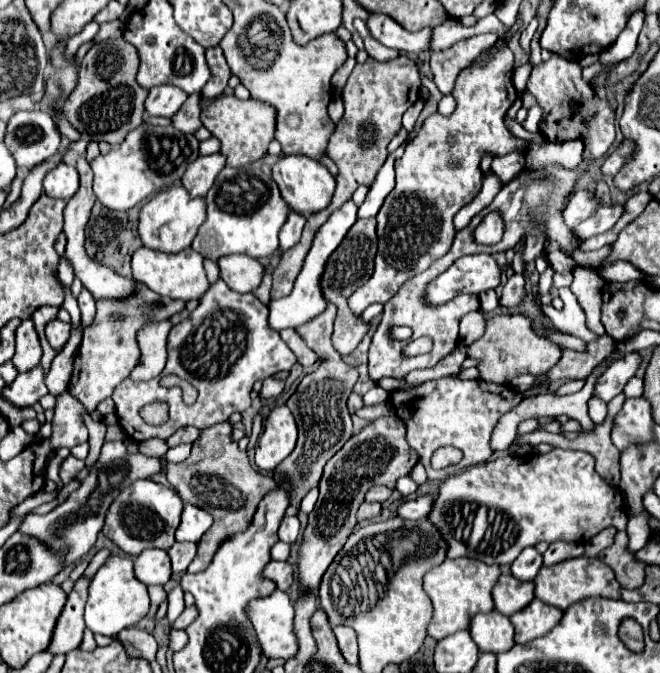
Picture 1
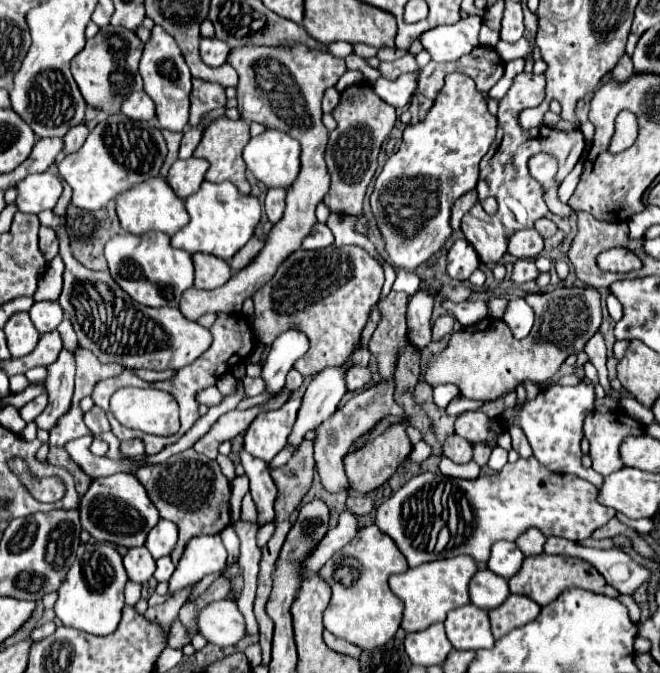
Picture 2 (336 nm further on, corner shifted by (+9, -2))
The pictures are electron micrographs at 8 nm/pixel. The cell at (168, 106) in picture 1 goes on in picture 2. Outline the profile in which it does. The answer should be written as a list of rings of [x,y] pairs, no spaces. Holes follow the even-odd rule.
[[[135,92],[123,100],[121,112],[131,120],[153,120],[155,104],[151,102],[151,98],[145,92]]]

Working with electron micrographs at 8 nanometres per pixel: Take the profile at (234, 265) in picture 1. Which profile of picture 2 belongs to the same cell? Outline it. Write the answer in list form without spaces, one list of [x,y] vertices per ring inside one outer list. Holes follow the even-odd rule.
[[[193,254],[191,258],[195,266],[195,288],[213,290],[231,278],[231,268],[225,260],[219,260],[211,254]]]

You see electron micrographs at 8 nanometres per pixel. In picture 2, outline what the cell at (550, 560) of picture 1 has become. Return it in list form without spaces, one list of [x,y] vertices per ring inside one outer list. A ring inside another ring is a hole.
[[[525,530],[517,540],[515,544],[519,546],[519,550],[525,554],[525,556],[533,556],[533,554],[543,554],[543,544],[545,544],[545,536],[541,530]]]

